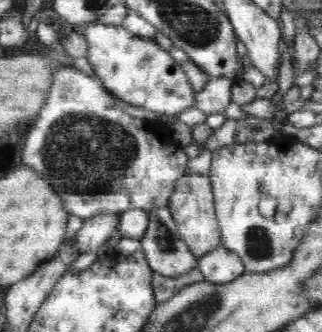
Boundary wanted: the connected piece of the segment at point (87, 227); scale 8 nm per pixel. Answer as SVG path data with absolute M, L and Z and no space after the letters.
M100 215L95 219L84 220L83 226L74 239L76 245L73 249L77 251L75 255L100 247L107 239L110 239L116 227L118 227L117 215Z

